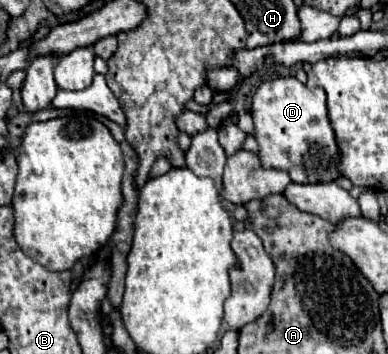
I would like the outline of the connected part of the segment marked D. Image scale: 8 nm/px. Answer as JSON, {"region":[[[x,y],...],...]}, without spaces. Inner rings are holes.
{"region":[[[296,77],[262,83],[252,99],[252,119],[264,169],[284,169],[294,183],[334,183],[340,177],[340,147],[330,125],[324,89],[308,89]]]}

